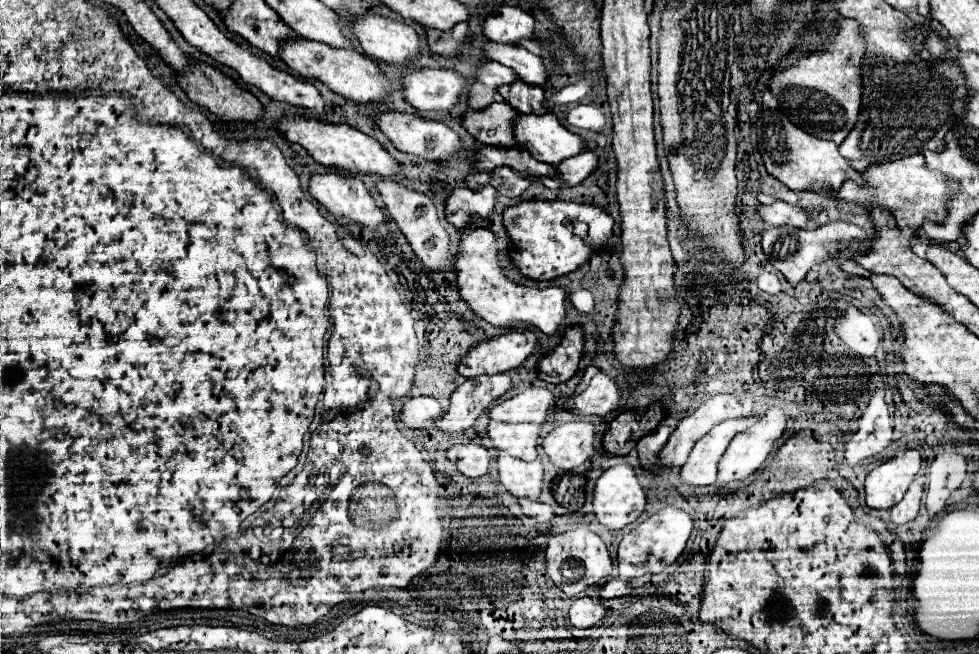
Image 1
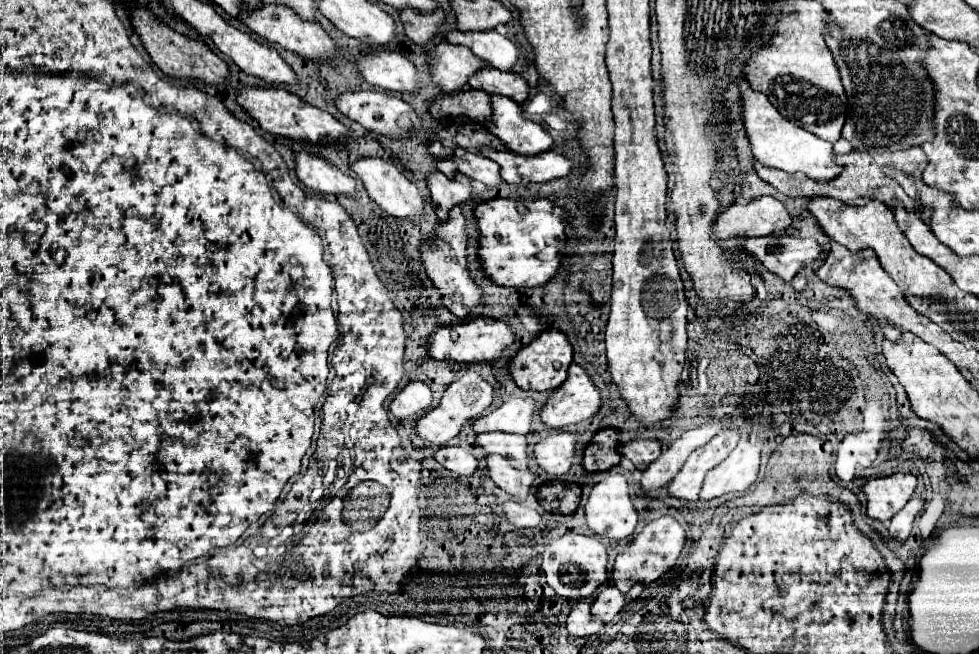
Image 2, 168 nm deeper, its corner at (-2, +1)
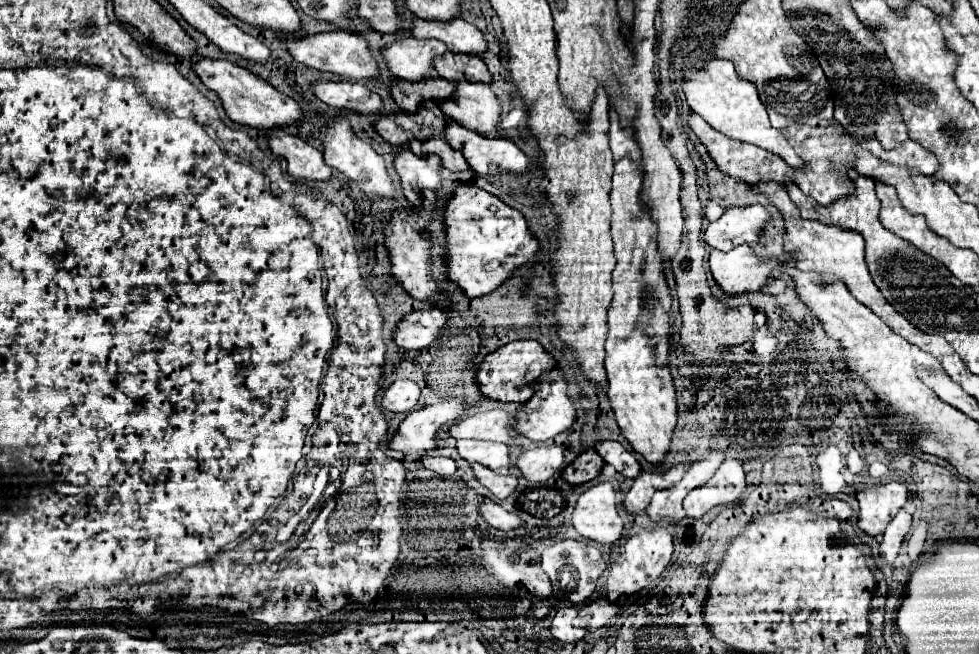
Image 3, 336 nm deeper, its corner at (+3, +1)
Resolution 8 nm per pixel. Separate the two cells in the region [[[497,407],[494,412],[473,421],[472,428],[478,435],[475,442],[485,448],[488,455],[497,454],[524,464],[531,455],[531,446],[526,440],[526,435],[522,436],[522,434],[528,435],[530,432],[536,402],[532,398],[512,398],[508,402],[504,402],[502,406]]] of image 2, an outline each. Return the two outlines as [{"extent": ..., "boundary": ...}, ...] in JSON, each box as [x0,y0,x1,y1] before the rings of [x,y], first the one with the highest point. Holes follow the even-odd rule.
[{"extent":[472,398,536,435],"boundary":[[[512,398],[497,407],[494,412],[473,421],[472,428],[476,433],[502,431],[528,435],[536,410],[532,398]]]},{"extent":[476,431,531,464],"boundary":[[[491,431],[477,433],[476,444],[485,448],[487,454],[505,456],[524,464],[531,455],[531,446],[526,440],[526,435],[511,432]]]}]

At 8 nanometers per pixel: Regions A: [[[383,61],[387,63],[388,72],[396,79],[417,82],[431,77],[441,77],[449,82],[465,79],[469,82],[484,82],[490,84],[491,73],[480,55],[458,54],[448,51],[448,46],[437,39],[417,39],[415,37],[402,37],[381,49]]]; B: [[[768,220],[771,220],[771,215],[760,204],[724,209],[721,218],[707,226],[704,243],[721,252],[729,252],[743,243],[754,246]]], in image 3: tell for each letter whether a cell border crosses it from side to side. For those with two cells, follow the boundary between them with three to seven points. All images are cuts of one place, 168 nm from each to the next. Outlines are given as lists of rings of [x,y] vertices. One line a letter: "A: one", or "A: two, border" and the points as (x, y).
A: two, border (447, 51), (432, 63), (433, 70), (437, 75)
B: one

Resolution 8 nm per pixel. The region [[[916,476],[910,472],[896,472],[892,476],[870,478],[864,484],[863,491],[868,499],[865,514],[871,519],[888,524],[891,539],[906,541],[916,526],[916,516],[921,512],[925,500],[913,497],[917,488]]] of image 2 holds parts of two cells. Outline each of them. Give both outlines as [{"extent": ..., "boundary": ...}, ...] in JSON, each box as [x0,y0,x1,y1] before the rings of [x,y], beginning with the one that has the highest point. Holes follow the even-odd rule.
[{"extent":[863,472,916,523],"boundary":[[[910,472],[870,478],[863,487],[868,499],[865,514],[871,519],[888,523],[913,498],[916,485],[916,476]]]},{"extent":[888,498,925,541],"boundary":[[[910,498],[907,504],[902,507],[900,512],[896,513],[888,521],[888,531],[891,539],[896,541],[906,541],[916,526],[916,516],[923,509],[925,500],[922,498]]]}]

